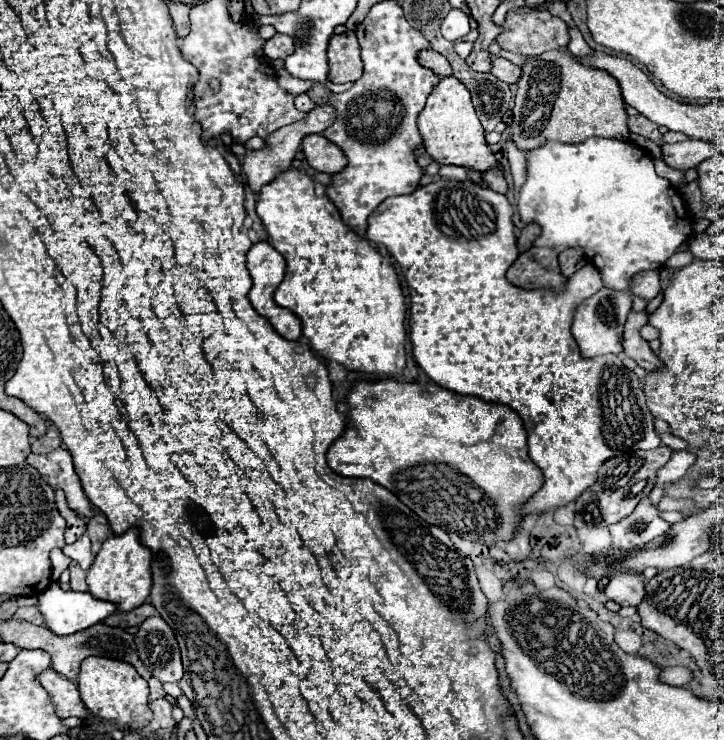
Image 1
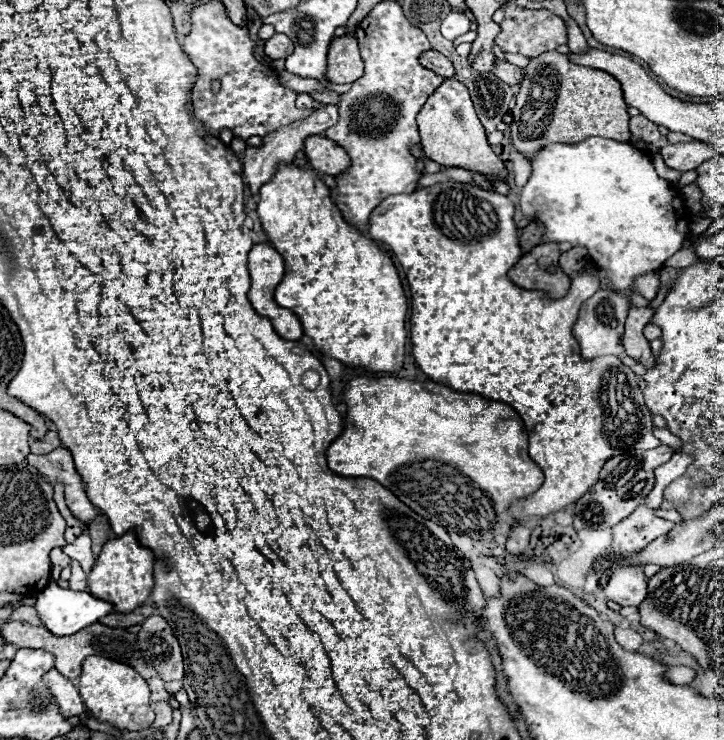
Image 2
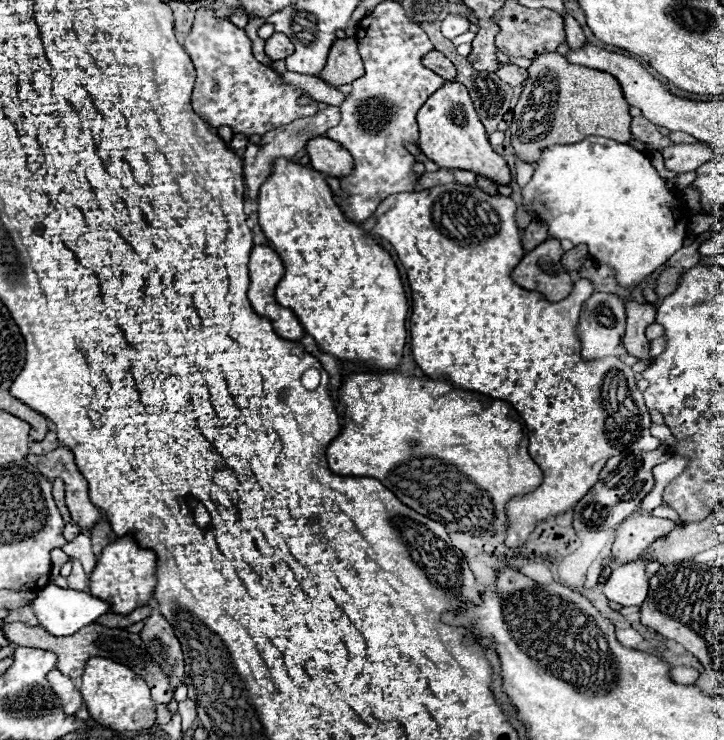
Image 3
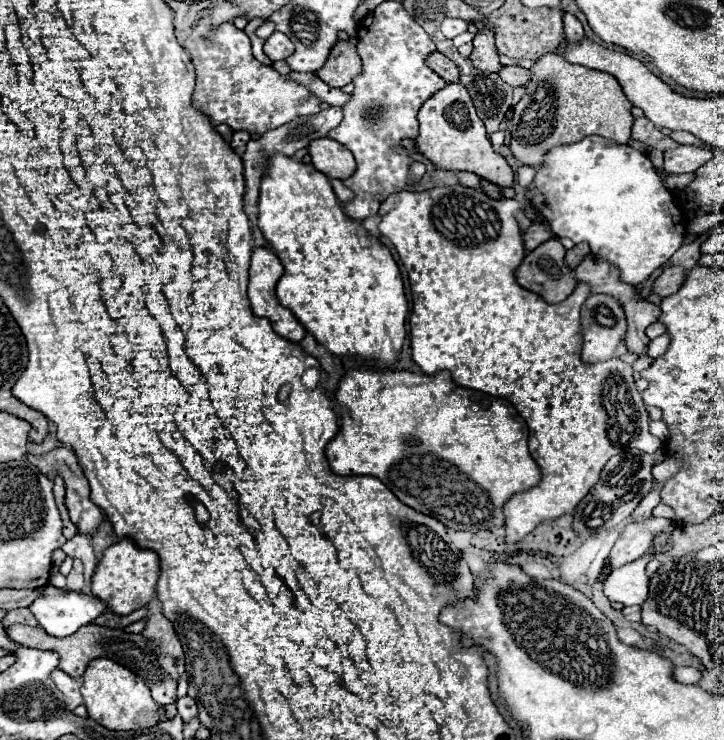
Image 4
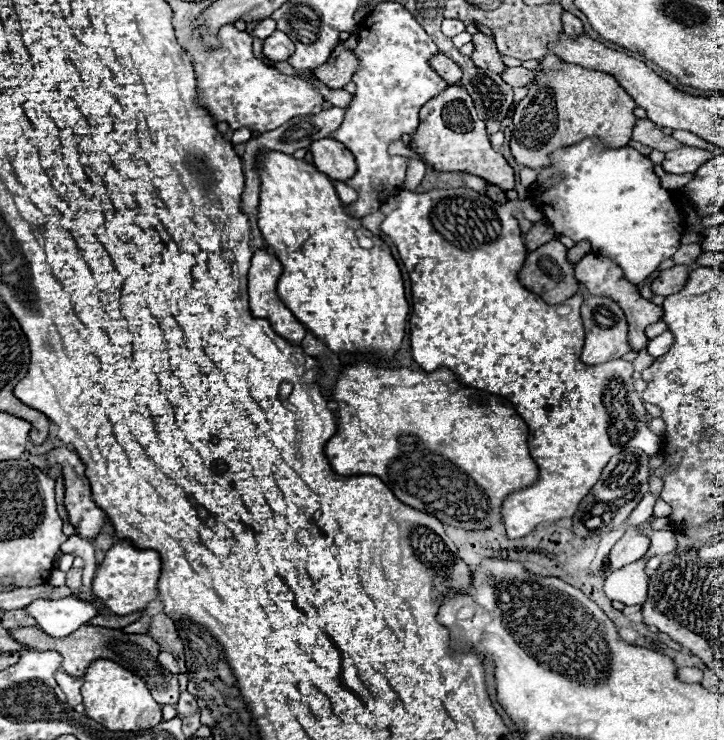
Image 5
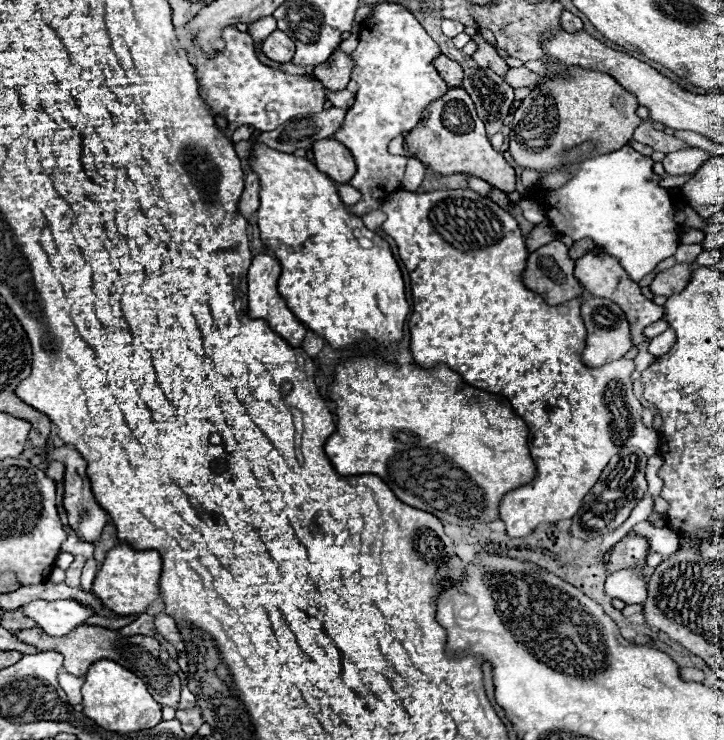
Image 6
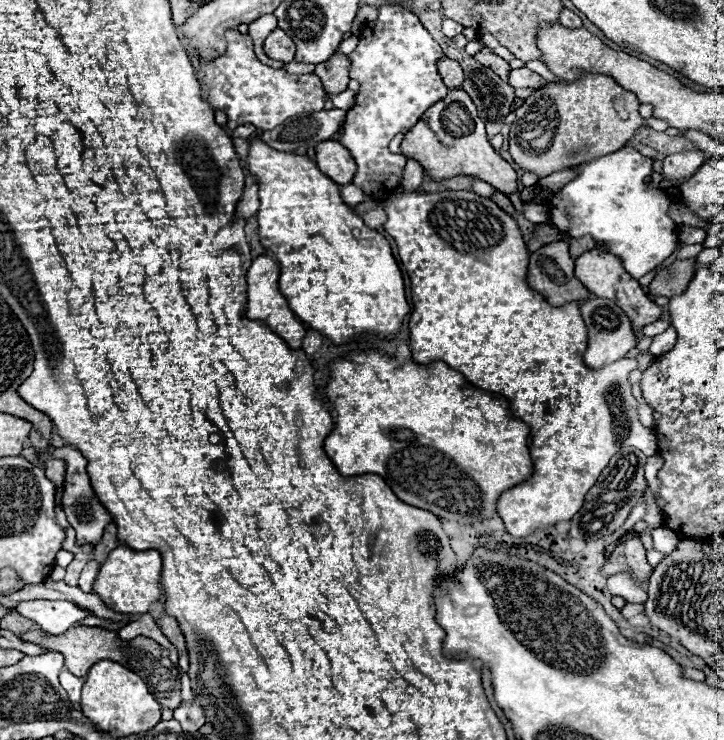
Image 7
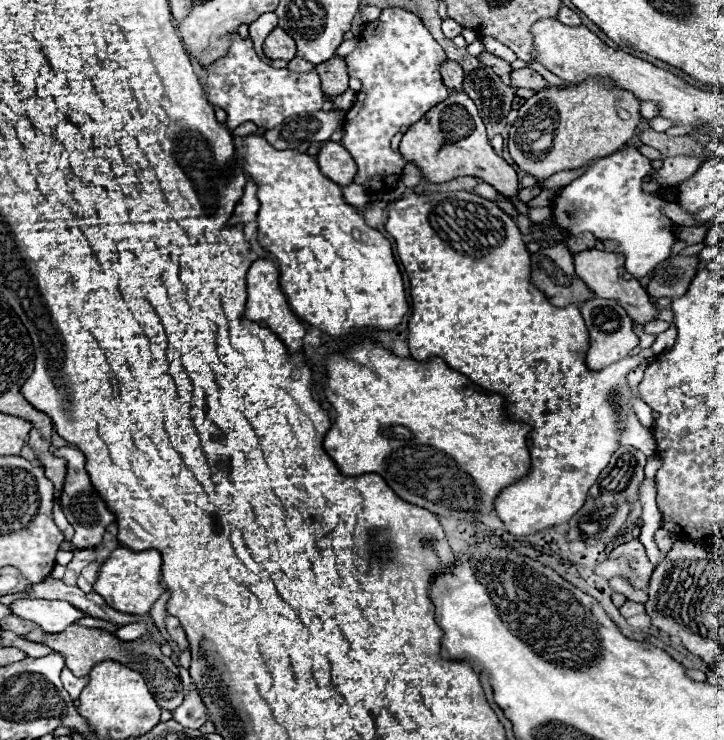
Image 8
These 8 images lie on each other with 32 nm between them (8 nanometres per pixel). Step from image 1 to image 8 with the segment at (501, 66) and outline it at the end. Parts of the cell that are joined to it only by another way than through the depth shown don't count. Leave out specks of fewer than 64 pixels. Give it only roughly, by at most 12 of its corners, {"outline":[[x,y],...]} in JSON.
{"outline":[[514,70],[510,78],[516,88],[536,92],[550,88],[538,72]]}

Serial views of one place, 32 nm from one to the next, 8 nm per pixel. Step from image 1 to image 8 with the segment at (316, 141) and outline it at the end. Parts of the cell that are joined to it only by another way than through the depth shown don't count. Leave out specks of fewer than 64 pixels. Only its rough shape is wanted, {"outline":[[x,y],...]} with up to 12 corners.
{"outline":[[324,142],[318,164],[340,186],[354,182],[356,164],[338,142]]}

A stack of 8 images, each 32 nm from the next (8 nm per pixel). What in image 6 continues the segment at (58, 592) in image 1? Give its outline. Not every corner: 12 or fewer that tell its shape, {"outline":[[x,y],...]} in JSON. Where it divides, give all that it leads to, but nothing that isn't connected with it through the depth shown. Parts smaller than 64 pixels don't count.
{"outline":[[76,600],[20,606],[46,634],[64,636],[94,616]]}

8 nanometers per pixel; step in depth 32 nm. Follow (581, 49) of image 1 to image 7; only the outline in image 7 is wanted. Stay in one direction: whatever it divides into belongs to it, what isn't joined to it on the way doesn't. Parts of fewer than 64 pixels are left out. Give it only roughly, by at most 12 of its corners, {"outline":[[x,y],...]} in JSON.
{"outline":[[568,8],[560,12],[560,24],[580,28],[582,20]]}

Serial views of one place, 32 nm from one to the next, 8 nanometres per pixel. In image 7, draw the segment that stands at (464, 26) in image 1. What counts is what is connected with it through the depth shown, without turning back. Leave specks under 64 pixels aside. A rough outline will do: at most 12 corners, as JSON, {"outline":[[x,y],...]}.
{"outline":[[454,20],[442,22],[442,32],[448,38],[462,34],[464,26]]}

